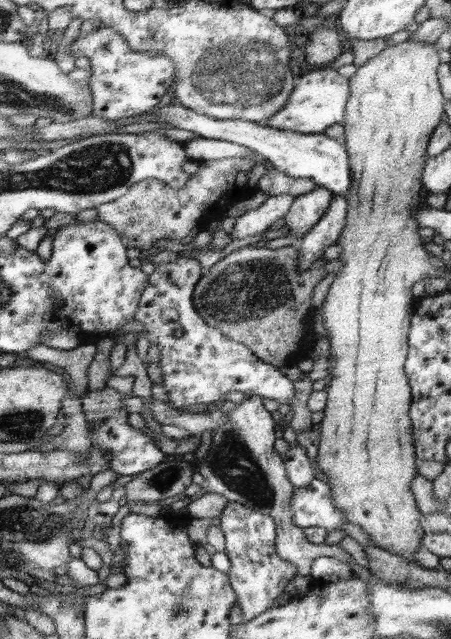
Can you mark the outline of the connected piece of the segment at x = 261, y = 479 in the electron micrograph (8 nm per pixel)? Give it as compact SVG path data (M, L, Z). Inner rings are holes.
M246 394L242 404L228 413L224 426L213 431L207 456L195 467L205 478L202 485L208 493L224 495L229 502L240 502L244 506L272 516L277 526L275 548L278 555L293 564L297 575L311 575L311 564L319 556L330 556L350 565L352 556L344 548L334 544L312 544L305 537L304 529L293 519L291 509L295 486L288 480L283 455L276 452L275 421L277 415L264 408L260 394Z

